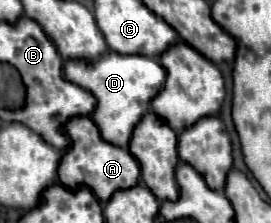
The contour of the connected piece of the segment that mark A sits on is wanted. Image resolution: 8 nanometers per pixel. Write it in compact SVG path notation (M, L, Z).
M88 116L70 118L70 122L66 122L62 126L62 132L70 140L70 146L58 164L58 180L64 186L68 186L68 188L86 186L94 192L94 196L102 204L106 204L116 190L126 190L130 186L136 186L136 182L140 178L140 166L138 166L136 158L126 148L114 146L114 144L102 140L96 124Z

